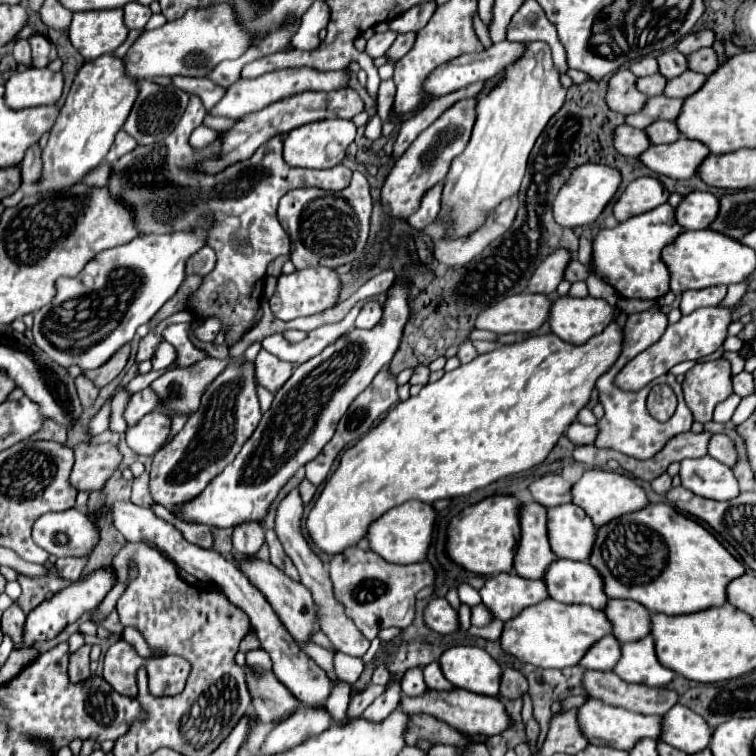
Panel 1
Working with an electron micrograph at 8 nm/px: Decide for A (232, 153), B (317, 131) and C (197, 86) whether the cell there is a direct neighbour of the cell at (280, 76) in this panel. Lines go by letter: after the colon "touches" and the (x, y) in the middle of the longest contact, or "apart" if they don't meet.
A: touches (292, 95)
B: apart
C: touches (218, 101)

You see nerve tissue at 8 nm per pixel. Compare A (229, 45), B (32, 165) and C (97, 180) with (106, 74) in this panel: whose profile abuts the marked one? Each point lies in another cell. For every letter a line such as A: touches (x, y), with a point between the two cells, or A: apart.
A: touches (125, 74)
B: touches (41, 168)
C: touches (91, 170)

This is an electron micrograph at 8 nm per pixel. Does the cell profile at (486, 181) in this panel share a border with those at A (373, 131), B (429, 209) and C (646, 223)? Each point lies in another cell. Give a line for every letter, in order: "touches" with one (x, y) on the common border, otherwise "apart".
A: apart
B: touches (440, 201)
C: apart

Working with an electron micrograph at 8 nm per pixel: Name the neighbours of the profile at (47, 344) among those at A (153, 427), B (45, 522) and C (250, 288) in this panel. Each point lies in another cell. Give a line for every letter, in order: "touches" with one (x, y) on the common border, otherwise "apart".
A: apart
B: apart
C: touches (178, 231)

